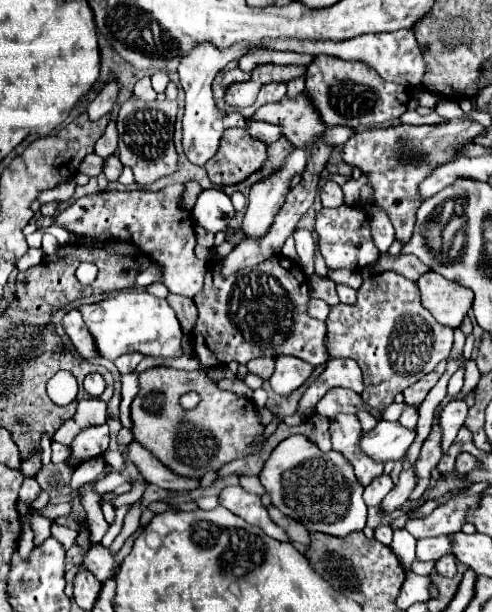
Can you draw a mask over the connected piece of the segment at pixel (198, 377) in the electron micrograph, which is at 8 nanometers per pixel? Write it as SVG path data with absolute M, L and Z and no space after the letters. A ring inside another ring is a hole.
M170 367L146 369L144 373L140 373L140 391L132 401L132 423L134 423L134 439L182 477L204 477L204 469L220 469L232 459L252 453L254 451L250 447L252 441L264 431L250 399L222 391L216 385L216 381L210 379L204 371L180 371ZM190 391L196 391L200 395L200 401L192 411L186 411L180 405L180 397Z

